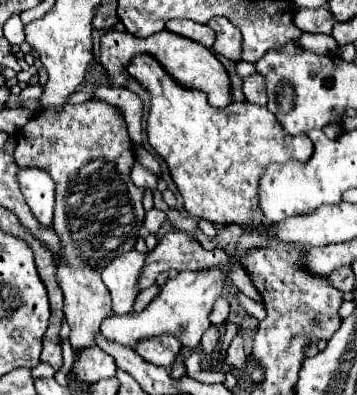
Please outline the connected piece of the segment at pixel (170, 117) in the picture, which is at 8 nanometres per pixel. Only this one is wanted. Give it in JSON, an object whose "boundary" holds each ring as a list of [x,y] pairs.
{"boundary":[[[135,55],[131,59],[131,63],[127,65],[127,73],[151,95],[151,105],[149,105],[149,115],[147,115],[147,141],[149,145],[163,157],[163,161],[167,163],[169,167],[169,173],[171,173],[171,179],[173,183],[177,185],[181,197],[183,197],[183,207],[189,215],[197,217],[197,219],[205,219],[209,223],[215,223],[215,225],[251,225],[253,221],[261,221],[263,219],[263,213],[257,209],[257,175],[261,173],[261,169],[269,163],[281,163],[281,161],[289,161],[289,159],[297,159],[297,161],[307,161],[311,155],[313,155],[313,143],[305,137],[305,135],[287,135],[283,133],[281,125],[277,125],[277,119],[273,117],[273,113],[269,113],[267,107],[261,107],[261,105],[253,105],[253,103],[231,103],[229,107],[225,109],[215,109],[207,103],[207,93],[201,93],[197,89],[187,89],[183,85],[179,85],[177,81],[173,81],[167,71],[155,61],[155,57],[151,55]]]}

